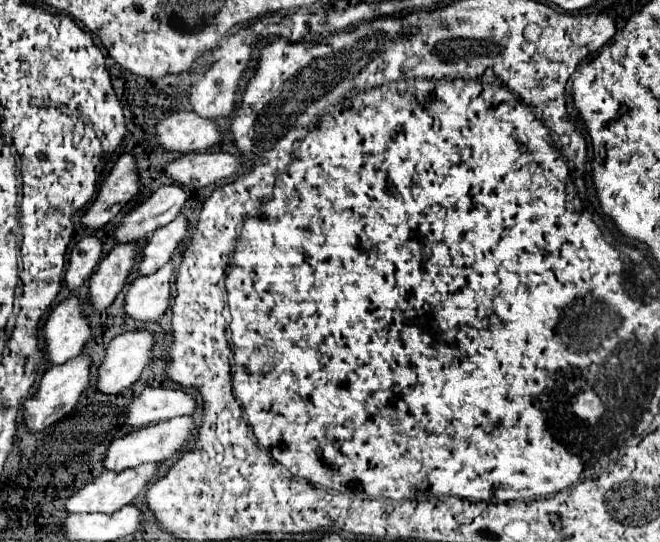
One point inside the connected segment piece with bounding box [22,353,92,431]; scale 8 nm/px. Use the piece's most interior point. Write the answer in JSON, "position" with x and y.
{"position":[61,387]}

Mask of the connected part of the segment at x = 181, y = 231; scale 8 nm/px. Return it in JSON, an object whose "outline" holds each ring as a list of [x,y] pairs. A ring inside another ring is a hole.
{"outline":[[[182,213],[168,225],[156,229],[144,247],[144,257],[138,265],[140,275],[150,275],[158,271],[164,263],[168,263],[174,251],[184,243],[186,235],[188,235],[188,219]]]}

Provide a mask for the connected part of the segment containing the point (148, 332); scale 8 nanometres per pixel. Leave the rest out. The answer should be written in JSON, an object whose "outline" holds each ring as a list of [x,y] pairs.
{"outline":[[[152,329],[126,331],[114,337],[100,365],[96,389],[102,393],[120,393],[134,385],[142,371],[150,367],[154,345],[156,333]]]}

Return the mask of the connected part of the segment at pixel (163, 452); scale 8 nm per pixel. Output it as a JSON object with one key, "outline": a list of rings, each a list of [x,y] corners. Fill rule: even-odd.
{"outline":[[[184,415],[184,417],[176,417],[176,419],[168,419],[168,421],[160,421],[156,425],[150,427],[142,427],[138,431],[132,431],[128,435],[124,435],[122,439],[116,439],[104,459],[104,467],[112,469],[112,471],[124,471],[126,467],[138,467],[142,463],[150,463],[150,461],[166,461],[176,457],[178,453],[184,451],[186,443],[192,439],[194,435],[194,419]]]}

